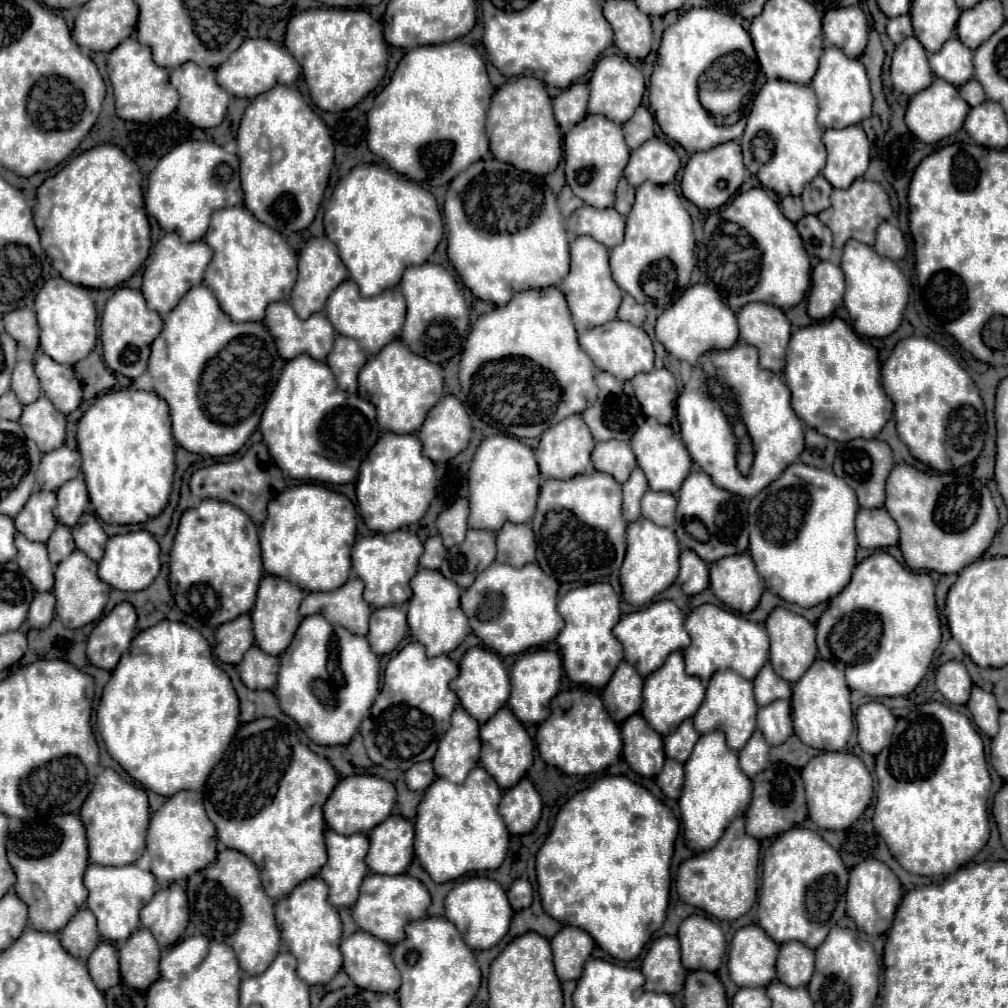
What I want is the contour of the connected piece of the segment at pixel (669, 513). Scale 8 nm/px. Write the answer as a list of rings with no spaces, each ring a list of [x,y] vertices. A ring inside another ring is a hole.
[[[647,490],[647,494],[641,500],[641,514],[653,524],[667,528],[675,524],[675,508],[677,508],[677,498],[667,492]]]

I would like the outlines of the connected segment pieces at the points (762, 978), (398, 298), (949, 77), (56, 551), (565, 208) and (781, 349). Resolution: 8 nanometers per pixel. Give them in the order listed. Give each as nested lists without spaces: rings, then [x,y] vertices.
[[[743,926],[735,932],[729,948],[729,976],[743,986],[767,986],[775,980],[775,958],[779,946],[757,926]]]
[[[345,280],[327,300],[327,318],[333,328],[349,338],[361,342],[361,348],[369,354],[379,354],[385,344],[399,338],[403,328],[403,294],[399,288],[391,288],[379,296],[363,298],[359,286],[353,280]]]
[[[959,38],[947,40],[943,48],[929,56],[929,64],[935,76],[961,86],[973,78],[973,50]]]
[[[57,524],[55,532],[51,534],[51,540],[47,542],[47,548],[49,548],[49,558],[51,558],[53,566],[63,562],[75,550],[71,530],[67,526],[63,526],[63,524]]]
[[[565,186],[565,188],[561,190],[561,194],[559,194],[559,208],[561,208],[563,216],[569,218],[571,212],[575,212],[579,206],[583,206],[583,200],[579,200],[579,198],[571,192],[571,188]]]
[[[751,302],[751,304],[745,304],[737,312],[737,322],[739,322],[739,338],[759,350],[761,368],[779,370],[781,374],[785,368],[785,350],[787,350],[789,336],[791,336],[791,324],[785,318],[785,312],[781,308],[775,308],[773,304]]]

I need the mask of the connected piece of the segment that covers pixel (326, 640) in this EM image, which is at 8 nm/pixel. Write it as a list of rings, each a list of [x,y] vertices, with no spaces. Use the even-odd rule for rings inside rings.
[[[321,614],[303,618],[291,646],[281,654],[281,668],[279,668],[275,696],[279,698],[279,706],[285,714],[293,718],[305,730],[305,734],[319,746],[349,744],[351,738],[359,732],[361,720],[371,714],[371,706],[377,692],[379,692],[379,658],[377,654],[371,652],[367,638],[347,632],[343,626],[331,626]],[[315,680],[323,680],[325,684],[329,684],[329,690],[333,690],[335,696],[335,704],[325,706],[317,698]]]

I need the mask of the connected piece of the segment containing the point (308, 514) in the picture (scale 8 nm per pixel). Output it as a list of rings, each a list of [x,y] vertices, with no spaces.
[[[301,484],[269,502],[269,516],[261,528],[263,568],[303,590],[329,592],[351,576],[351,546],[357,532],[353,502],[321,484]]]

